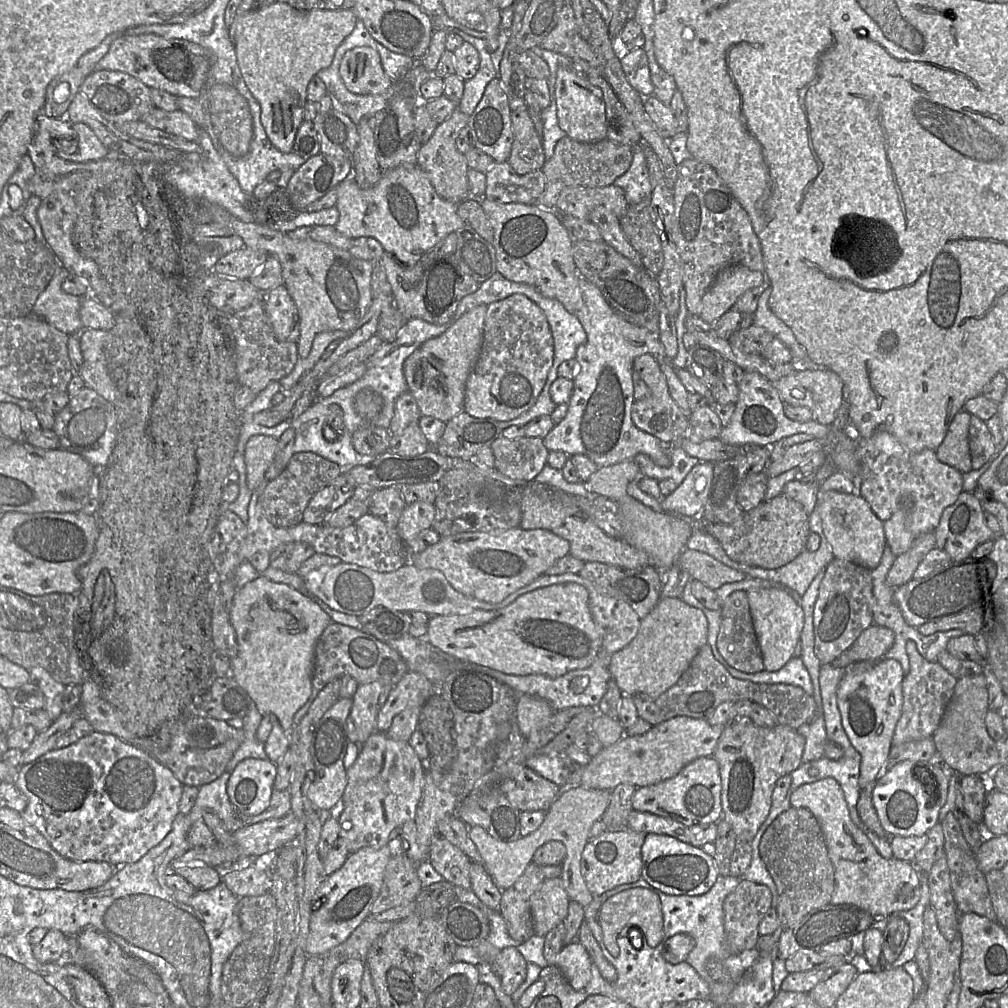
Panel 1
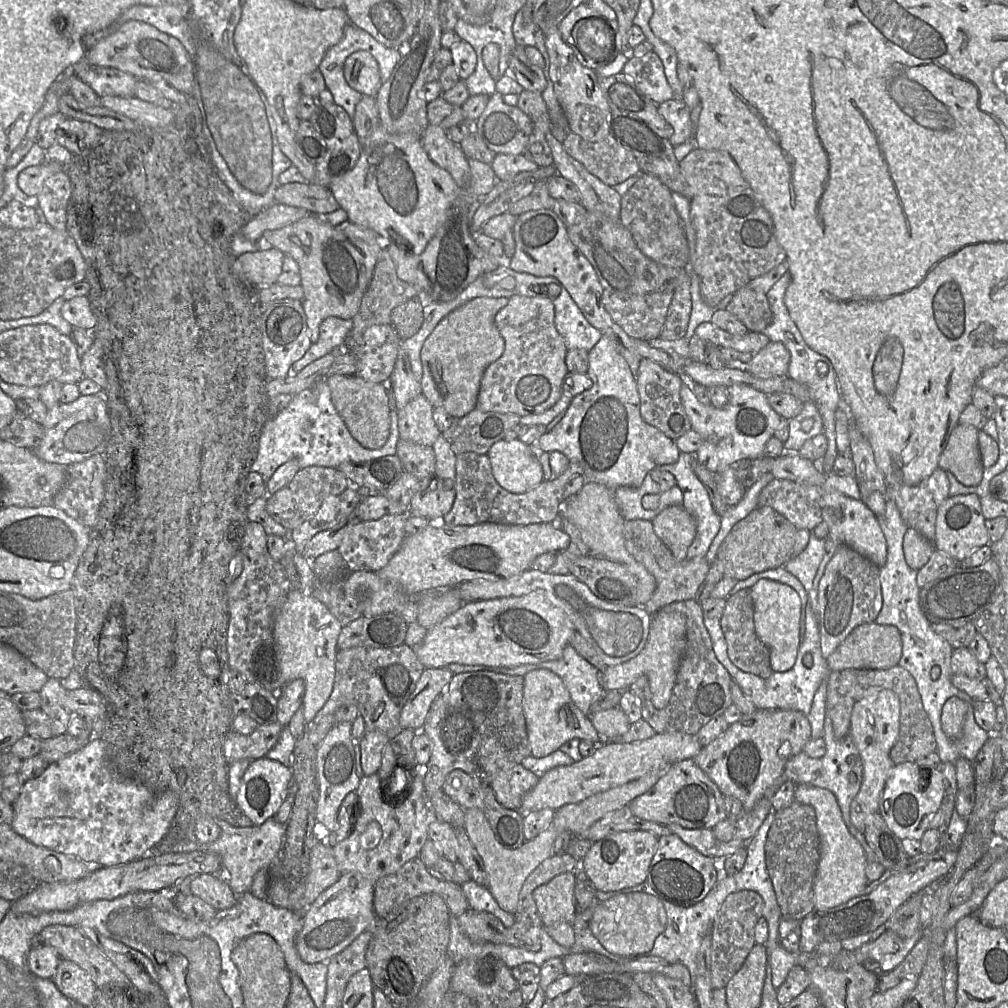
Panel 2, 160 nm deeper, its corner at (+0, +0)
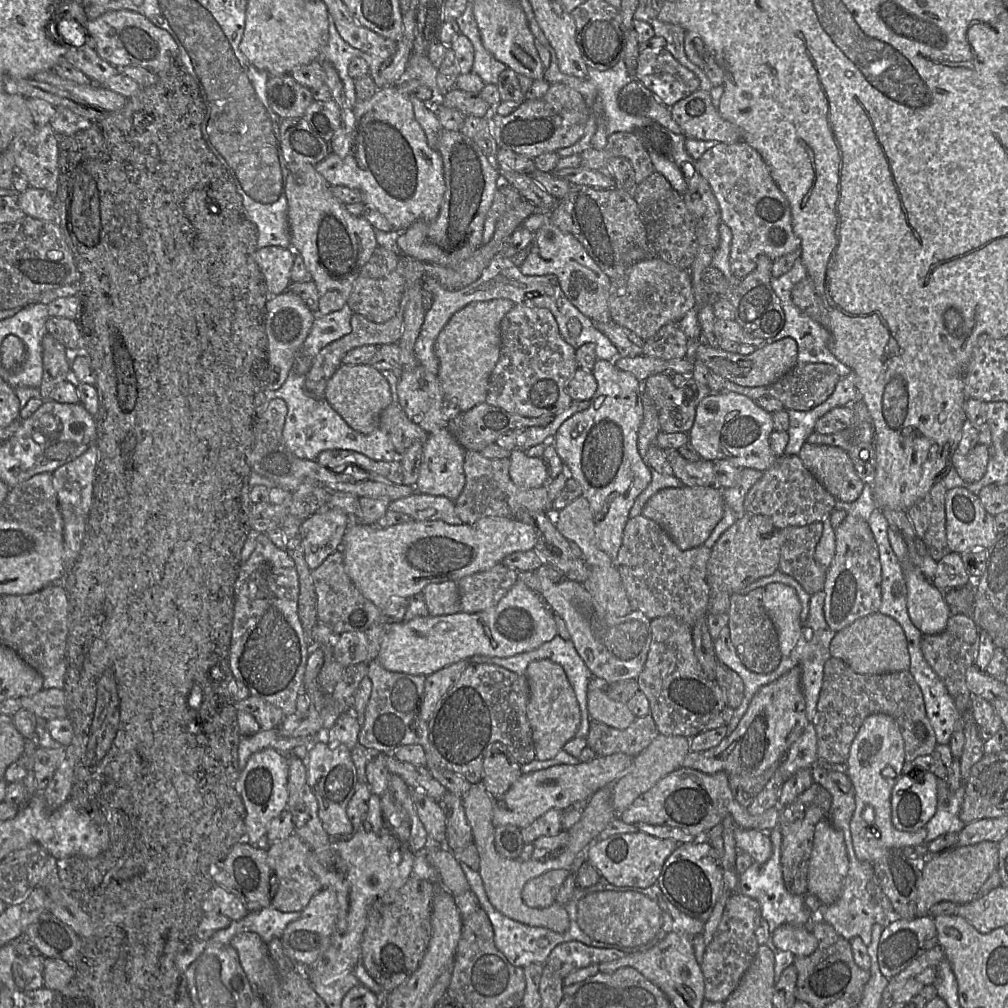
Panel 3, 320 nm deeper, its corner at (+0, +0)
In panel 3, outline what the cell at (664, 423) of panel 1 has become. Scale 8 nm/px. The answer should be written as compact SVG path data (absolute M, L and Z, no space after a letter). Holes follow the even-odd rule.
M666 373L652 375L642 382L642 395L653 402L658 412L660 432L664 433L689 433L695 420L696 407L711 393L707 384L698 383L692 377L688 377L682 387L674 386Z

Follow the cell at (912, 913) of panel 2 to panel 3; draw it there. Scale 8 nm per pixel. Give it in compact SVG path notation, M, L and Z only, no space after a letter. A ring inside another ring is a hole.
M983 841L974 845L953 847L930 855L922 867L919 880L916 916L929 915L930 908L942 901L964 905L978 896L978 892L998 869L998 844Z

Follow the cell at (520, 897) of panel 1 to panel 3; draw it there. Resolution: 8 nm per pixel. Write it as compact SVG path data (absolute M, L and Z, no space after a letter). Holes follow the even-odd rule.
M550 870L529 880L523 888L523 901L532 908L547 908L556 903L557 894L570 870Z

